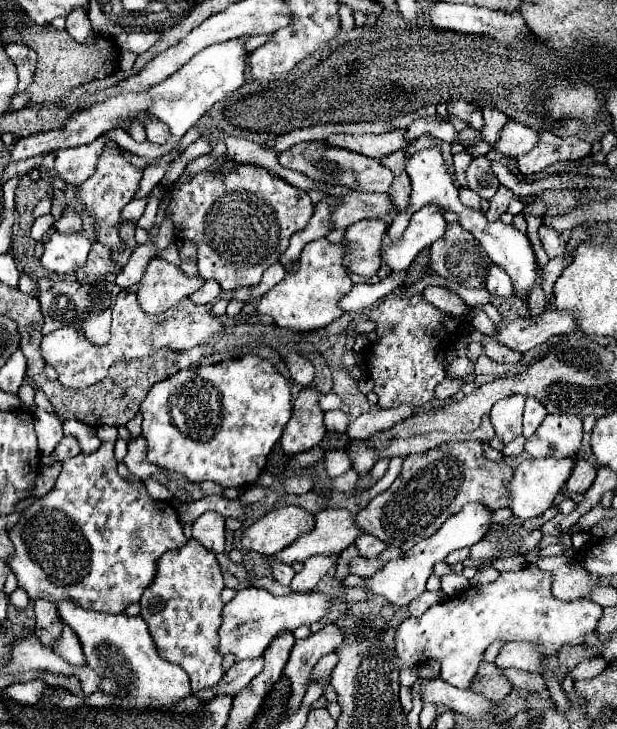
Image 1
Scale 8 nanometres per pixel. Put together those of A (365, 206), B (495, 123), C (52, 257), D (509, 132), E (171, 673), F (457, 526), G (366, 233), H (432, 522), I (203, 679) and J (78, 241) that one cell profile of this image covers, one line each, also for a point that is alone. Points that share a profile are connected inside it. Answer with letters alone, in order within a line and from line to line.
A
B
C J
D
E
F
G
H
I

